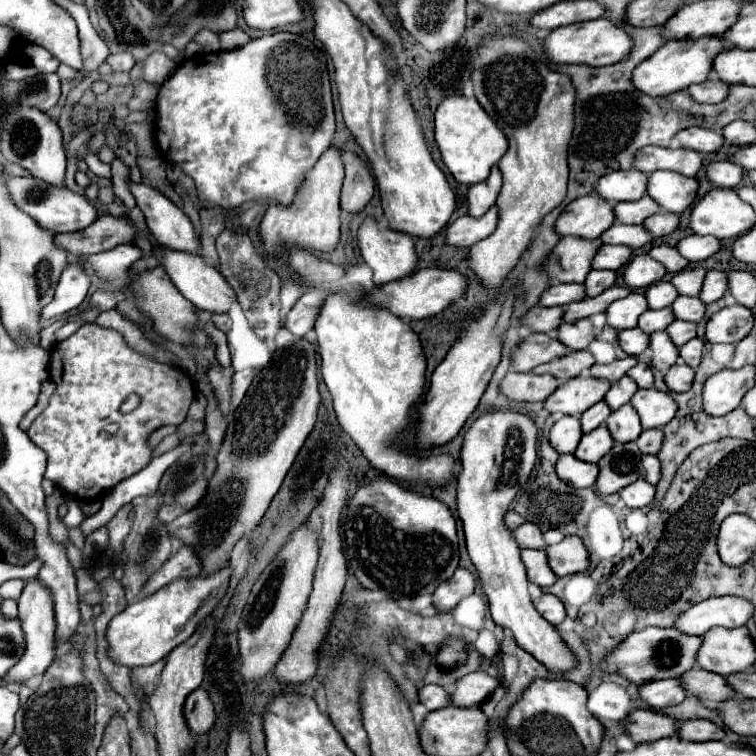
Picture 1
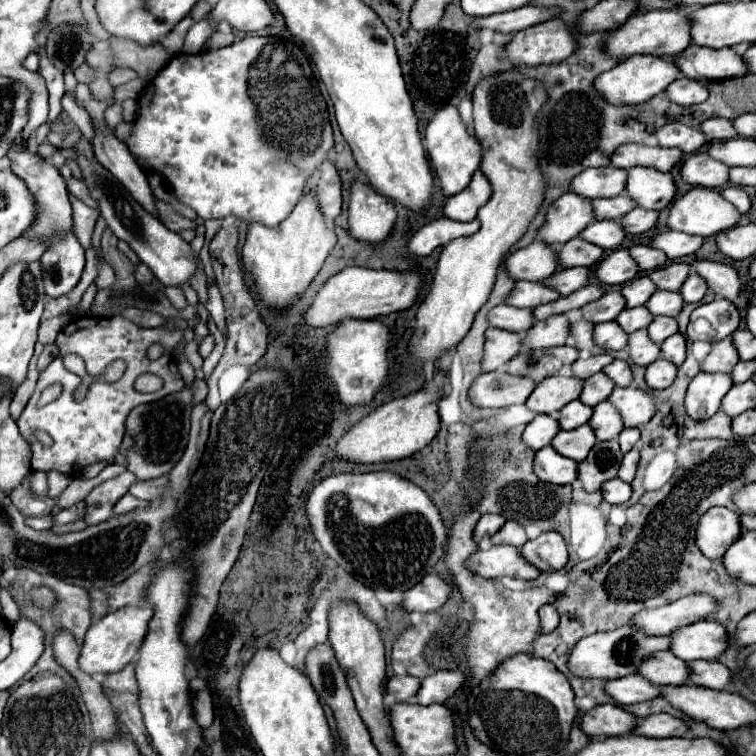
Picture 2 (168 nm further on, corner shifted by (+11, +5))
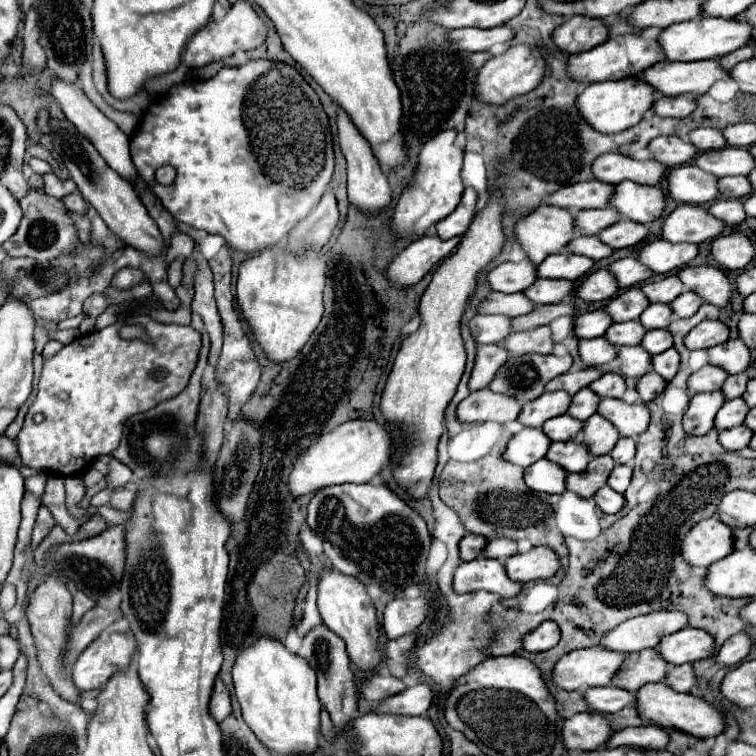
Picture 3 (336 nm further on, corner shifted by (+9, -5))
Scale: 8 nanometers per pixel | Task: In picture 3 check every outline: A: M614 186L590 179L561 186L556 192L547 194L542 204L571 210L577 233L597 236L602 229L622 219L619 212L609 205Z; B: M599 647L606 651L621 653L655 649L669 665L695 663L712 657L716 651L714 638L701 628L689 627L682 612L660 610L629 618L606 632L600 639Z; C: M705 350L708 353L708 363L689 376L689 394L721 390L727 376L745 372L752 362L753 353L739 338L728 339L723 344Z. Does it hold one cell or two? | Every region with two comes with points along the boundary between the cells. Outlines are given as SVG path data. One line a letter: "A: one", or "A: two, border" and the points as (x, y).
A: two, border (609, 205), (599, 208), (580, 209), (573, 212)
B: two, border (688, 627), (682, 627), (664, 635), (658, 641), (655, 648)
C: two, border (707, 364), (709, 363), (712, 366), (721, 368), (728, 375)

